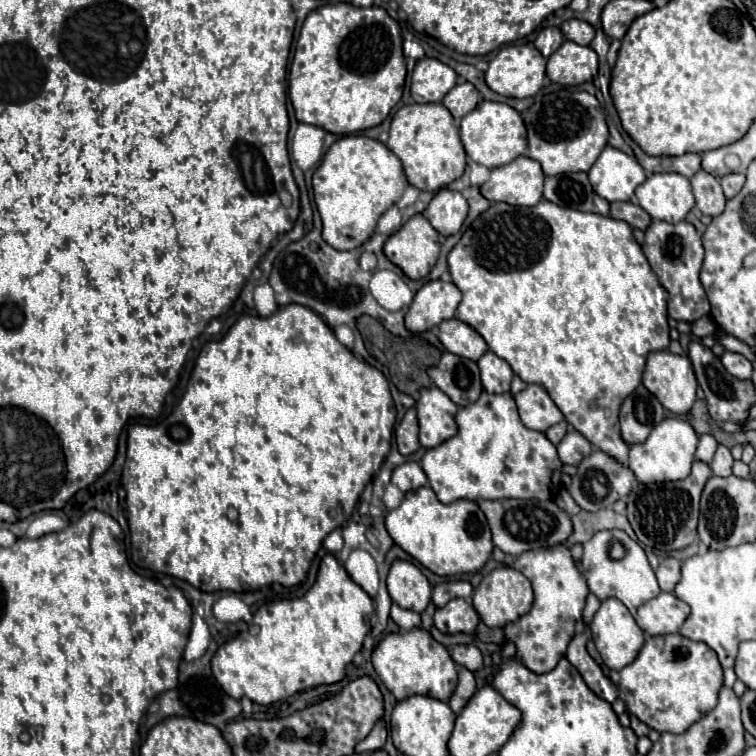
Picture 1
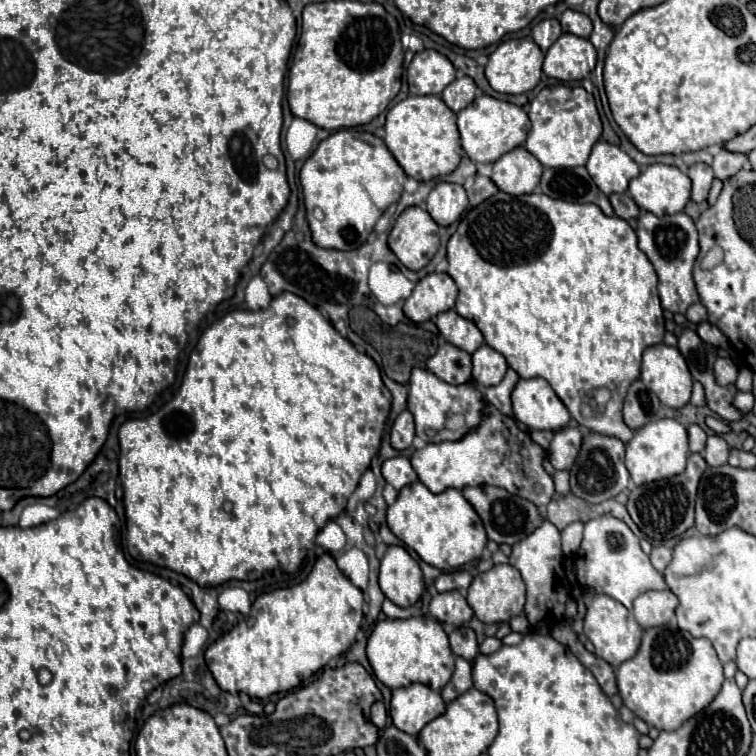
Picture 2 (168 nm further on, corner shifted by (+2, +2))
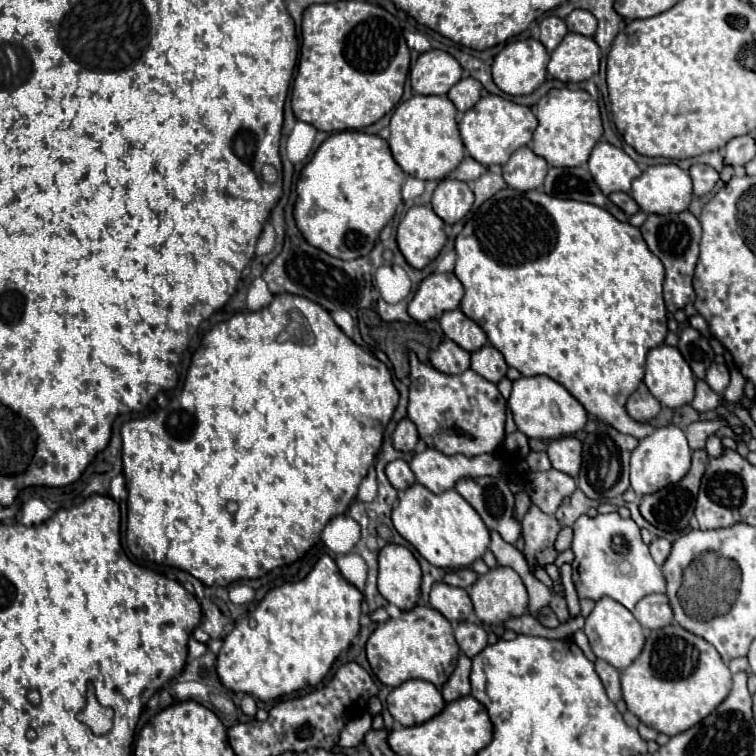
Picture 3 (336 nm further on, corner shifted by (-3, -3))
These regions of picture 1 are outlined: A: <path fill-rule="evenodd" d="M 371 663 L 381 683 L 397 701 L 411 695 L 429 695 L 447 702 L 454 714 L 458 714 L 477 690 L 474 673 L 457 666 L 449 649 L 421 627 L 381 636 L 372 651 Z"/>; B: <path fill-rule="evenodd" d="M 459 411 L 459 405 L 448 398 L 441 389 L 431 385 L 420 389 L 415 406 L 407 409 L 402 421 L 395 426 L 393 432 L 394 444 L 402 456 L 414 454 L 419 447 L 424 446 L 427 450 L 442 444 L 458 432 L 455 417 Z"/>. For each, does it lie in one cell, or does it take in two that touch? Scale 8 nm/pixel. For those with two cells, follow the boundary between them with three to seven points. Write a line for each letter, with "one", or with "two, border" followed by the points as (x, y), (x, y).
A: two, border (457, 666), (456, 685), (446, 701)
B: two, border (415, 406), (418, 440), (421, 445)

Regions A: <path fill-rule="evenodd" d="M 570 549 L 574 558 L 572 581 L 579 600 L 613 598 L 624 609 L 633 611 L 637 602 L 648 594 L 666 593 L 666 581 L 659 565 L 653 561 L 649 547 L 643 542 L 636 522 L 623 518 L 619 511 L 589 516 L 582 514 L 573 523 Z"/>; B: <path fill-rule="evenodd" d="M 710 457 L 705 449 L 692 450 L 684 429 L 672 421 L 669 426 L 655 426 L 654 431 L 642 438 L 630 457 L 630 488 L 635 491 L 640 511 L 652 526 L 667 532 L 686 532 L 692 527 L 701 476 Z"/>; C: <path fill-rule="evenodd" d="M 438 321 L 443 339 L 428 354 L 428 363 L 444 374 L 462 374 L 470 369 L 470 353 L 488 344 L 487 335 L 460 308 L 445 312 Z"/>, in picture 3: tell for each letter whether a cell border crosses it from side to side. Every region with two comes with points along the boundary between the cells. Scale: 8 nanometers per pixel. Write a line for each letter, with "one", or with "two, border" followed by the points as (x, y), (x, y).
A: one
B: two, border (692, 450), (691, 463), (685, 475), (639, 500)
C: two, border (443, 338), (452, 339), (470, 352)

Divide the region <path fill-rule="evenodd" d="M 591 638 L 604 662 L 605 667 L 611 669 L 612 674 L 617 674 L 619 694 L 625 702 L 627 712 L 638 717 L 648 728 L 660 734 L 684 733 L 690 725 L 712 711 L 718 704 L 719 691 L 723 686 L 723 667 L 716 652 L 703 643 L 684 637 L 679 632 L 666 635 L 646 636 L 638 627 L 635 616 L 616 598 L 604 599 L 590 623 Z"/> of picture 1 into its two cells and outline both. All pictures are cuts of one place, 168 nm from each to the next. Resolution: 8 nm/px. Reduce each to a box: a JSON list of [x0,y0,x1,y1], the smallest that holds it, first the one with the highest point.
[[589,598,646,674],[617,632,723,734]]

